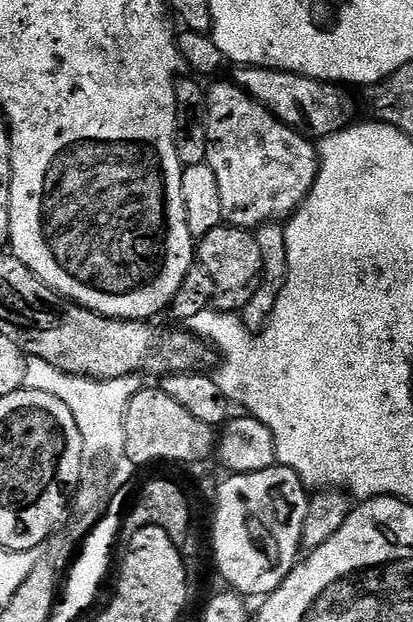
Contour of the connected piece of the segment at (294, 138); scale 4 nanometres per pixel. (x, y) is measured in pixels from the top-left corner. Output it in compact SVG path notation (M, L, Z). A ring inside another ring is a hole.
M229 81L229 83L217 83L213 88L208 88L205 91L203 122L205 125L205 136L207 137L207 157L205 158L205 162L208 163L211 173L215 173L215 181L219 181L219 201L223 205L223 220L228 226L256 229L264 223L288 220L294 211L298 211L301 208L301 203L309 196L313 188L319 166L319 151L312 138L306 137L302 132L296 131L296 129L289 127L285 123L280 123L273 114L265 110L265 107L261 103L257 103L250 98L233 81Z

